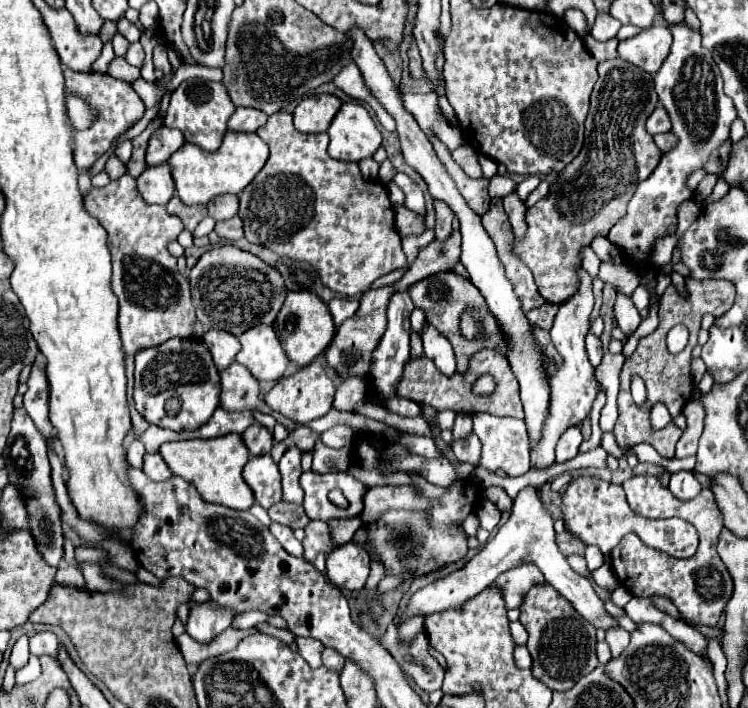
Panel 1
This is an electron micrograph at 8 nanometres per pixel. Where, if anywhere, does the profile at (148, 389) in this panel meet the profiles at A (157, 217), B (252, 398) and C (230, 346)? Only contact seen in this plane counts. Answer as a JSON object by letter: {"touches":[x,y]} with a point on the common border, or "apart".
{"A":{"touches":[162,342]},"B":{"touches":[220,388]},"C":{"touches":[211,354]}}

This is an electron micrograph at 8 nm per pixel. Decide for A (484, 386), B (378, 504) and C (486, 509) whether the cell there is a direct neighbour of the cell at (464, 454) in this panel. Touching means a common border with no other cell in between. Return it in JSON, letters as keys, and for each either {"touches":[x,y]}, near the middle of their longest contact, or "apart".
{"A":"apart","B":"apart","C":"apart"}

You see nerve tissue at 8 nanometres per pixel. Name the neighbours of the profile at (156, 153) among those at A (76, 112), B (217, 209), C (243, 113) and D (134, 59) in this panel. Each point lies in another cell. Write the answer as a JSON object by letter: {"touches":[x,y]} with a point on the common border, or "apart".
{"A":"apart","B":"apart","C":"apart","D":"apart"}

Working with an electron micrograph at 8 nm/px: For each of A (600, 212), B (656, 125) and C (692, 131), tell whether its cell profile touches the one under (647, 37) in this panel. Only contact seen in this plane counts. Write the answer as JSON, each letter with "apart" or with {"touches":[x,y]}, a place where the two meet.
{"A":{"touches":[635,66]},"B":"apart","C":{"touches":[669,49]}}

